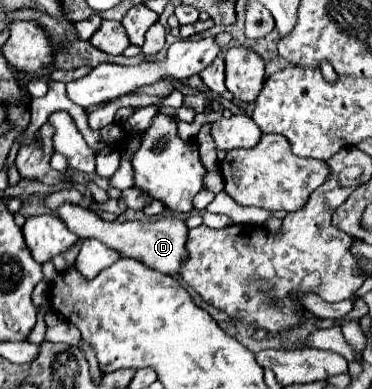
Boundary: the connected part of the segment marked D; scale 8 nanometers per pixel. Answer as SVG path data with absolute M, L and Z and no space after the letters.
M64 203L56 207L54 213L80 239L98 239L110 249L114 249L116 253L120 253L122 257L132 257L136 261L142 261L146 267L158 273L180 277L184 261L188 259L186 257L188 255L188 249L186 249L188 227L182 219L166 215L156 221L104 221L96 211L88 207L80 207L76 203Z

